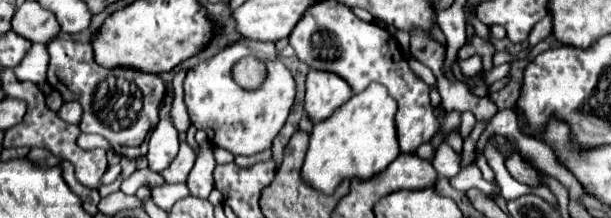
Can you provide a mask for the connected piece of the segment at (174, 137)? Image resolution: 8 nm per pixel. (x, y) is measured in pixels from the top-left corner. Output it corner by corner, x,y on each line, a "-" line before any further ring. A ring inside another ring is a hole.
166,81
164,87
166,87
166,95
160,103
160,121
148,141
148,153
146,153
150,171
158,171
158,173
164,171
172,163
172,159
176,157
178,145
180,145
178,129
174,127
172,117
170,117
170,109
172,109
172,101
174,101
172,81

